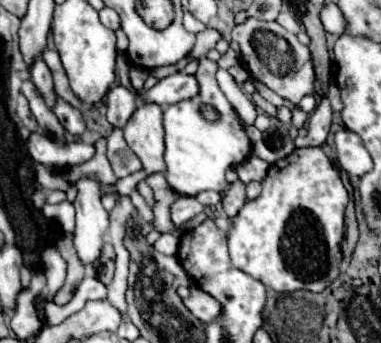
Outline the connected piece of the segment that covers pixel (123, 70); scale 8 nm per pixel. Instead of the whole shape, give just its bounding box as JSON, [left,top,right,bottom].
[116,52,130,88]

